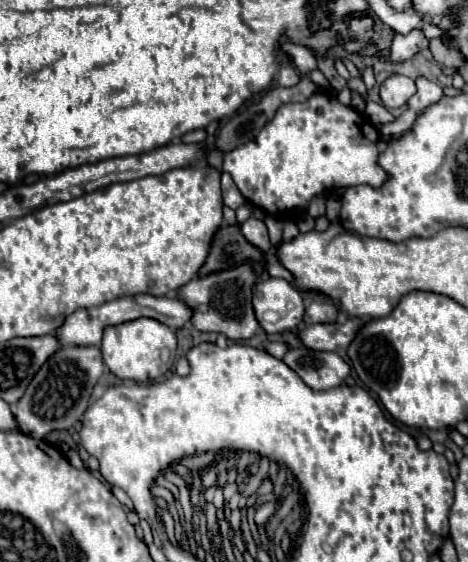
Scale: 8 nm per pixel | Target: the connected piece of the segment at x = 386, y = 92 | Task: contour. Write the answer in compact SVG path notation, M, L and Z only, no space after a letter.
M390 75L380 85L380 99L384 107L402 107L412 97L412 93L416 93L416 85L404 75Z

